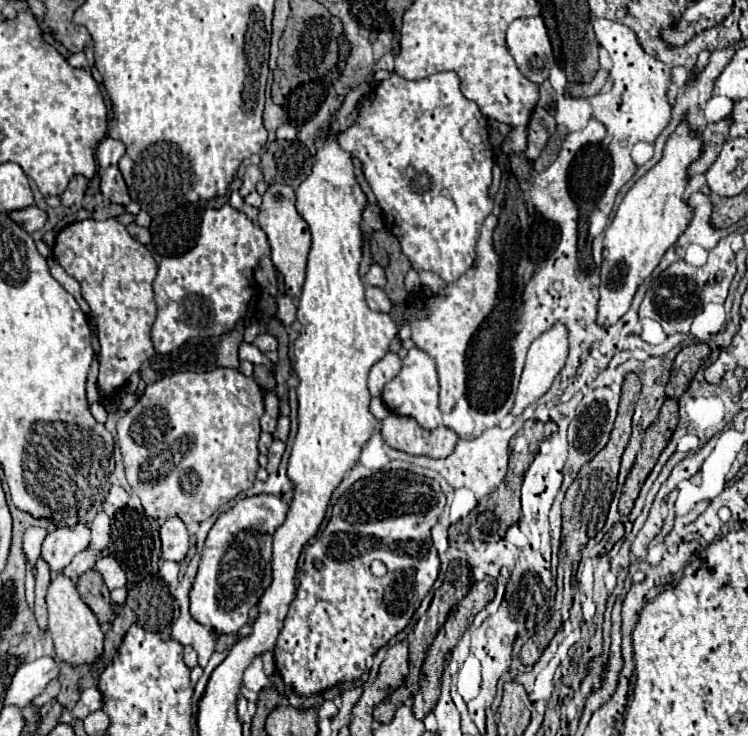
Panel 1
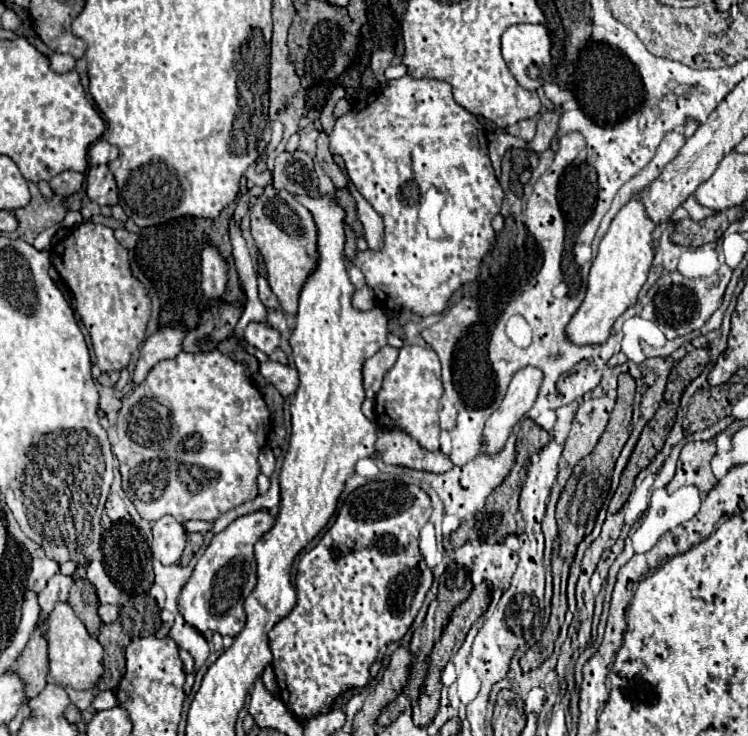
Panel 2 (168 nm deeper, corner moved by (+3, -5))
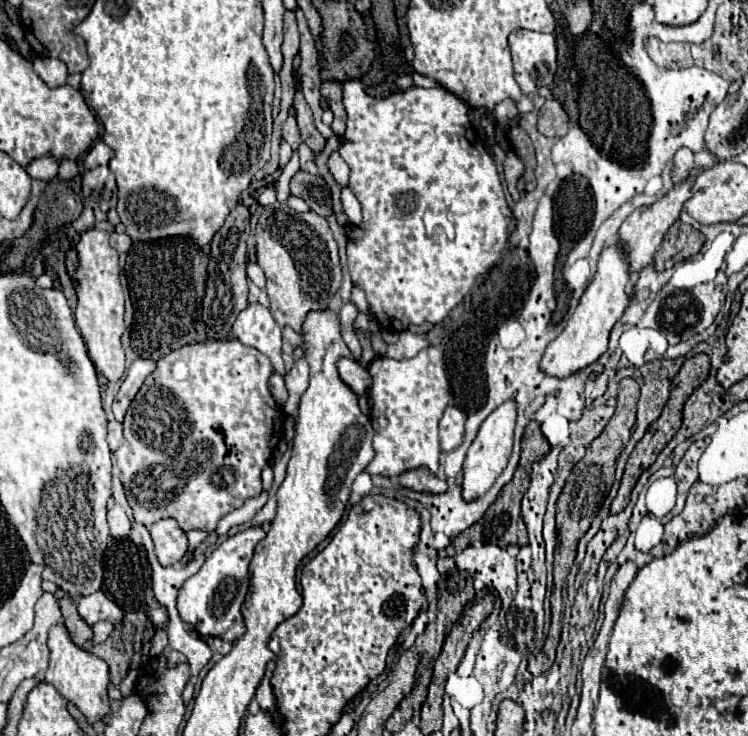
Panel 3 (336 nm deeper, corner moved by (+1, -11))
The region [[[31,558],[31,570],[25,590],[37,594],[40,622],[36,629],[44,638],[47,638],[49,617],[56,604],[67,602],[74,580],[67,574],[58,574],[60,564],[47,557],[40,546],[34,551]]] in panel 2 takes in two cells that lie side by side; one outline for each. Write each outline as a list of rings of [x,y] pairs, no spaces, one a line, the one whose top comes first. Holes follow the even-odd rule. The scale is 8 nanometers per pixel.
[[[40,546],[34,551],[31,558],[31,570],[26,581],[25,590],[40,594],[47,581],[58,574],[60,564],[47,557]]]
[[[57,574],[47,581],[44,589],[37,594],[38,605],[40,608],[37,631],[47,638],[47,629],[49,629],[49,617],[56,604],[67,602],[69,591],[74,583],[72,576],[67,574]]]

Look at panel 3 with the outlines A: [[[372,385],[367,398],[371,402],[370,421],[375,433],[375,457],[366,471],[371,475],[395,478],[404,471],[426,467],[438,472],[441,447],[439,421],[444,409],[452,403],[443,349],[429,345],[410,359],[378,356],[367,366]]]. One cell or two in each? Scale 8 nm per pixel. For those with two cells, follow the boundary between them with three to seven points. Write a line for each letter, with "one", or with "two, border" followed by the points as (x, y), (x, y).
A: one

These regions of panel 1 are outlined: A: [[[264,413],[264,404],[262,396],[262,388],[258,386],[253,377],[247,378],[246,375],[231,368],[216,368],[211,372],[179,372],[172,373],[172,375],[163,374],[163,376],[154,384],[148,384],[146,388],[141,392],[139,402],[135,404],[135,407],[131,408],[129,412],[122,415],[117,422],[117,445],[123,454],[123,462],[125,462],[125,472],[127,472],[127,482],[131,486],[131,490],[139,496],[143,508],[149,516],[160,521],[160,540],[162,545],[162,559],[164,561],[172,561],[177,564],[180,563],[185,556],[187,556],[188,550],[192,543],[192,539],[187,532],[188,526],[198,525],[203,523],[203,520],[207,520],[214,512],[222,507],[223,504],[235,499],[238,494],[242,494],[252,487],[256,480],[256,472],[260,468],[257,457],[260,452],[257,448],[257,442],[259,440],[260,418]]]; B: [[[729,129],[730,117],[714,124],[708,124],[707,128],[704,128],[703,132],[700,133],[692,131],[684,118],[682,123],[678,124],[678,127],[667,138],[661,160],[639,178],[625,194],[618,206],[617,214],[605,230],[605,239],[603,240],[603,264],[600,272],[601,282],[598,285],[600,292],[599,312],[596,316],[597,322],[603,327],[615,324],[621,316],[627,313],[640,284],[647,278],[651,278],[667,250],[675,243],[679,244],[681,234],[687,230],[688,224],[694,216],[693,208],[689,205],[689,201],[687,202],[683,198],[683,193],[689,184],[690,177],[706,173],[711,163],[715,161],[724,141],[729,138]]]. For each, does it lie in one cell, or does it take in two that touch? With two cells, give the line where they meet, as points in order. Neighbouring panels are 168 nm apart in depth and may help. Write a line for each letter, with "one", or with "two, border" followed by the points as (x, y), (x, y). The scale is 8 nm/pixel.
A: two, border (161, 522), (168, 517), (177, 516), (187, 526)
B: two, border (700, 133), (702, 153), (687, 169), (689, 177)

